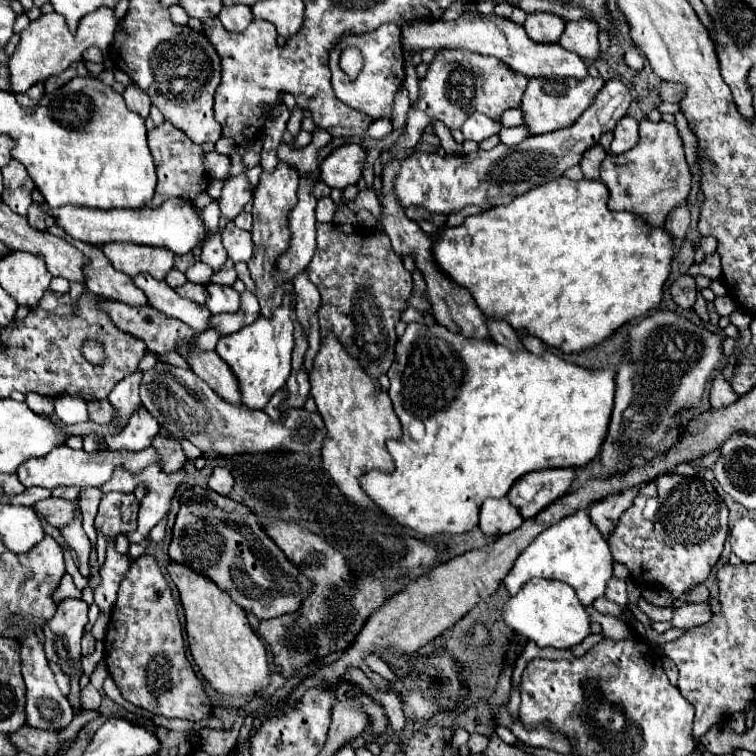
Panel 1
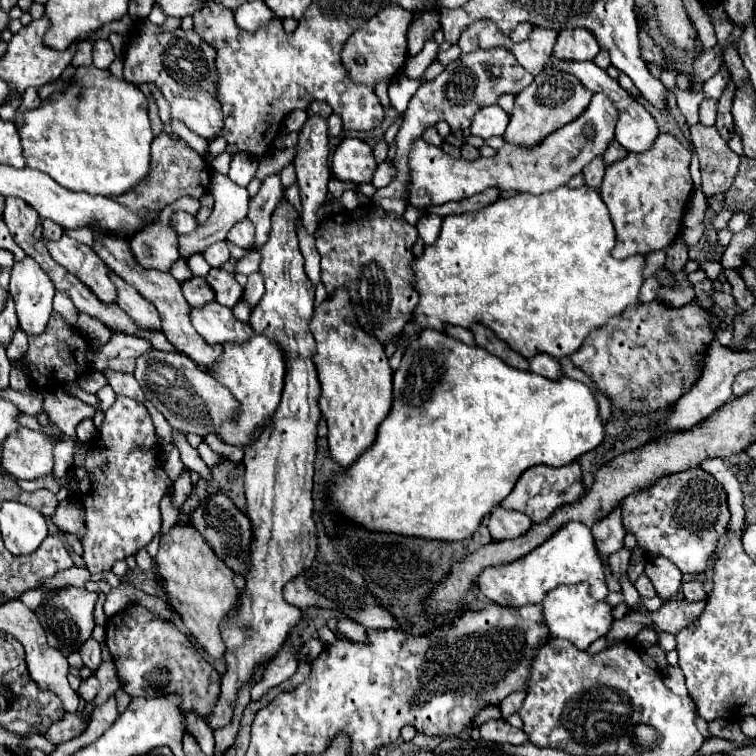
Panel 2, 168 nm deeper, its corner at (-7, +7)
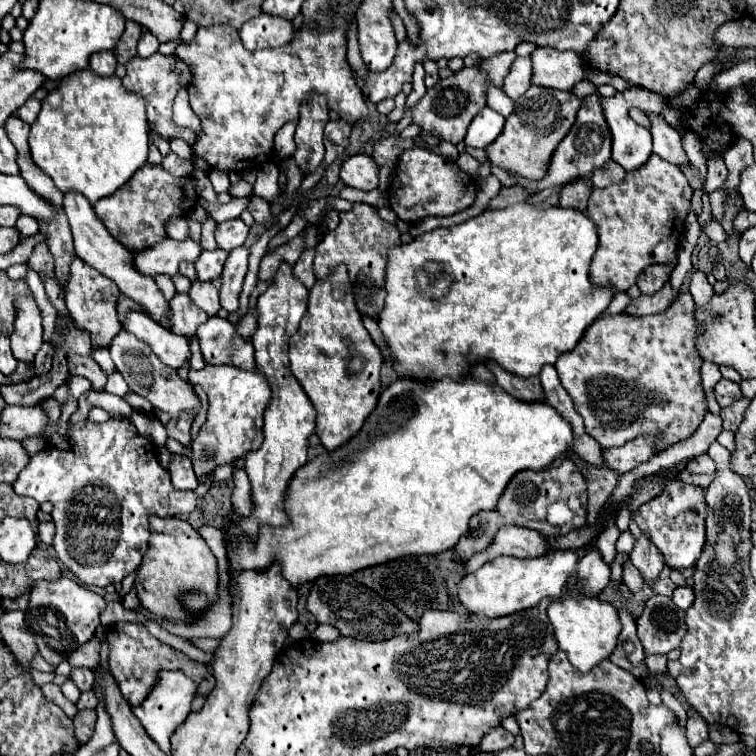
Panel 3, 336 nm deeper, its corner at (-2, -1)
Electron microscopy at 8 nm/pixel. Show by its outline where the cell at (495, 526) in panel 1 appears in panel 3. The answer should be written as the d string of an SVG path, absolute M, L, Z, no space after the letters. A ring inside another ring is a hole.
M503 526L493 544L485 550L475 554L467 566L465 572L471 574L475 572L483 562L489 562L497 556L515 556L515 558L535 558L535 556L545 556L551 548L547 546L545 536L541 536L535 530L521 528L521 526Z

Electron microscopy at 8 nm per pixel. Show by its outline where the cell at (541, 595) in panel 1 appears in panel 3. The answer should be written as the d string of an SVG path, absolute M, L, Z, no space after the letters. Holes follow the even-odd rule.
M567 598L565 602L553 602L549 606L549 618L555 626L555 638L559 642L559 648L569 654L569 660L575 668L581 672L593 670L599 662L607 660L615 646L617 638L621 632L621 622L619 622L619 612L613 604L597 600L597 598Z

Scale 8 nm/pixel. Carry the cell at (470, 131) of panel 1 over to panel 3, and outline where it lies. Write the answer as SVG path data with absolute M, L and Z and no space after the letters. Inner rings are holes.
M483 108L477 112L473 122L469 124L465 144L485 150L501 134L503 126L505 126L505 118L499 112L491 108Z

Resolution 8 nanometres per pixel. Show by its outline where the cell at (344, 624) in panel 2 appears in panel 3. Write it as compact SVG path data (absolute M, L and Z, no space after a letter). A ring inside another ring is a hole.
M317 624L315 632L313 632L313 638L317 638L319 642L331 642L331 640L337 640L341 634L337 628L333 628L331 624Z

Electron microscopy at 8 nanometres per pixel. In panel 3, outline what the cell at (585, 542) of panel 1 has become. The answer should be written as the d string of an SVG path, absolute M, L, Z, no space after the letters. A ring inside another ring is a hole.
M553 550L543 558L511 558L499 556L485 562L477 572L467 574L457 584L459 602L471 614L483 614L487 618L501 618L519 610L527 610L539 604L541 598L559 598L565 590L569 574L577 568L577 554L573 550Z

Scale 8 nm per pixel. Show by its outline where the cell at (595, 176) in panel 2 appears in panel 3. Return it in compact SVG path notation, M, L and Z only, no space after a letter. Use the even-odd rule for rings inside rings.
M583 182L567 184L559 194L559 206L561 208L575 208L579 212L585 212L587 200L589 200L589 188Z

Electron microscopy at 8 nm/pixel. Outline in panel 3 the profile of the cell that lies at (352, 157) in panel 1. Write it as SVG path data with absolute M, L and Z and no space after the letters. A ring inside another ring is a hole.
M355 154L341 166L341 180L357 190L373 190L379 186L379 166L367 154Z

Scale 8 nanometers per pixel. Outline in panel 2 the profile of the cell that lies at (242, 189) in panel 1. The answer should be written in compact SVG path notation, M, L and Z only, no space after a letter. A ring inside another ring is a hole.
M214 172L210 194L214 196L214 208L212 216L204 226L198 226L192 236L178 238L180 256L188 258L194 252L204 252L202 248L208 248L210 244L218 240L226 240L228 230L246 218L248 212L248 190L242 186L236 186L228 176Z

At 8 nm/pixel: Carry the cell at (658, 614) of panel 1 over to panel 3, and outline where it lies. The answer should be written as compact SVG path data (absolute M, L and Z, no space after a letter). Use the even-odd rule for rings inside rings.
M631 560L623 562L623 582L629 586L631 592L637 592L639 588L643 588L643 578L641 578L639 570L631 564Z

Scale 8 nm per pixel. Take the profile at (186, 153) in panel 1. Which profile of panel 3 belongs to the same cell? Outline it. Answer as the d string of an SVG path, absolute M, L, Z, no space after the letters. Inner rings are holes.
M145 164L135 172L135 176L131 176L127 184L123 184L123 188L113 192L113 196L97 200L97 204L93 204L93 210L119 244L123 244L131 252L141 252L143 248L149 248L167 236L165 222L171 216L187 216L195 208L199 200L199 196L195 194L195 186L189 176L175 178L163 168Z

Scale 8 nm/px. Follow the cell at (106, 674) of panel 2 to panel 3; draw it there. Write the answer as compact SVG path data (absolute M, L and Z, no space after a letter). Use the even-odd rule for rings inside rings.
M81 710L75 718L75 738L79 740L79 744L87 744L89 738L93 736L93 728L97 722L97 712L95 710Z

